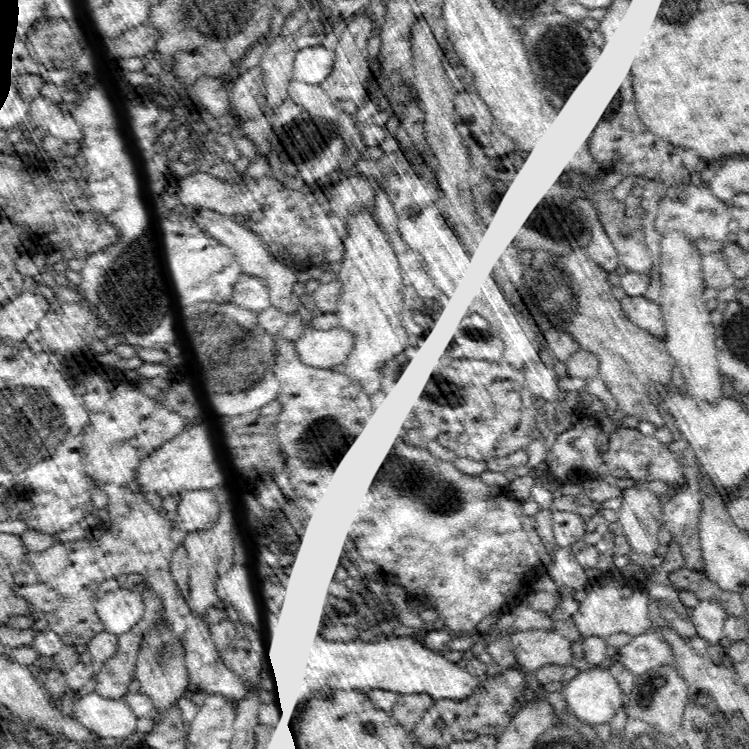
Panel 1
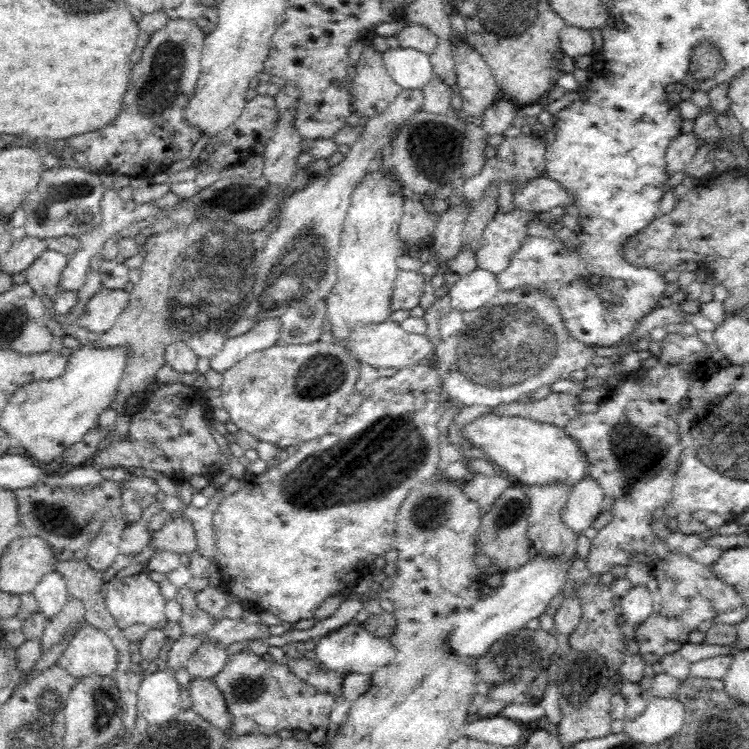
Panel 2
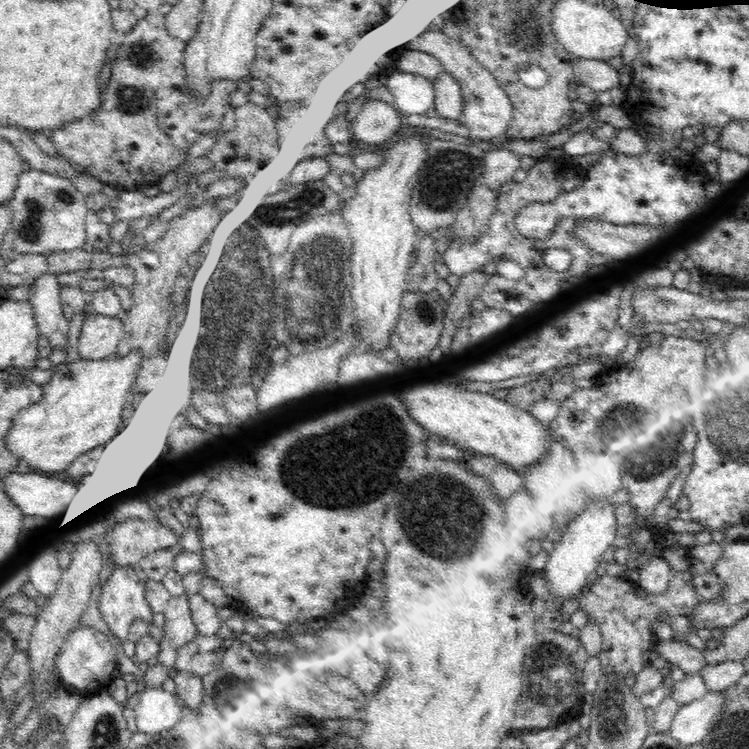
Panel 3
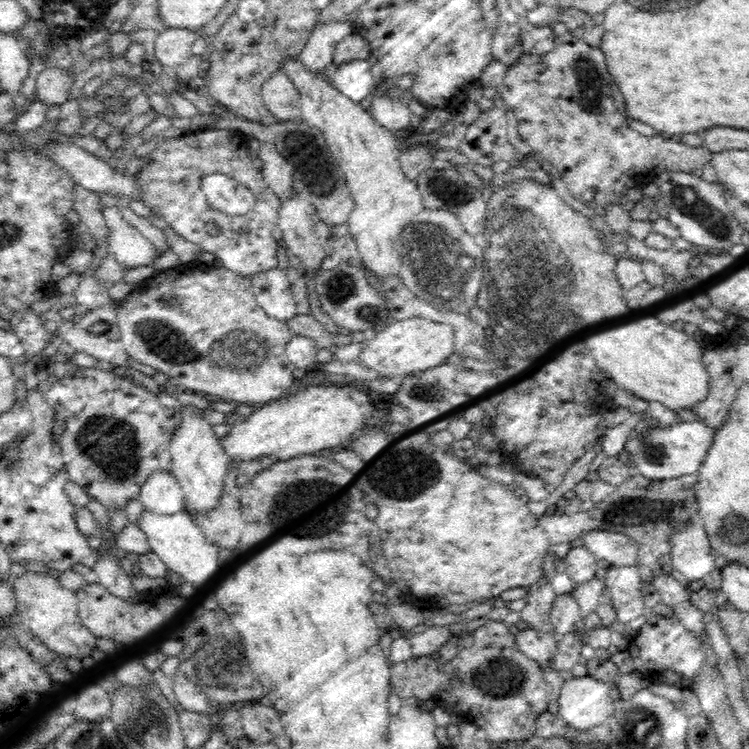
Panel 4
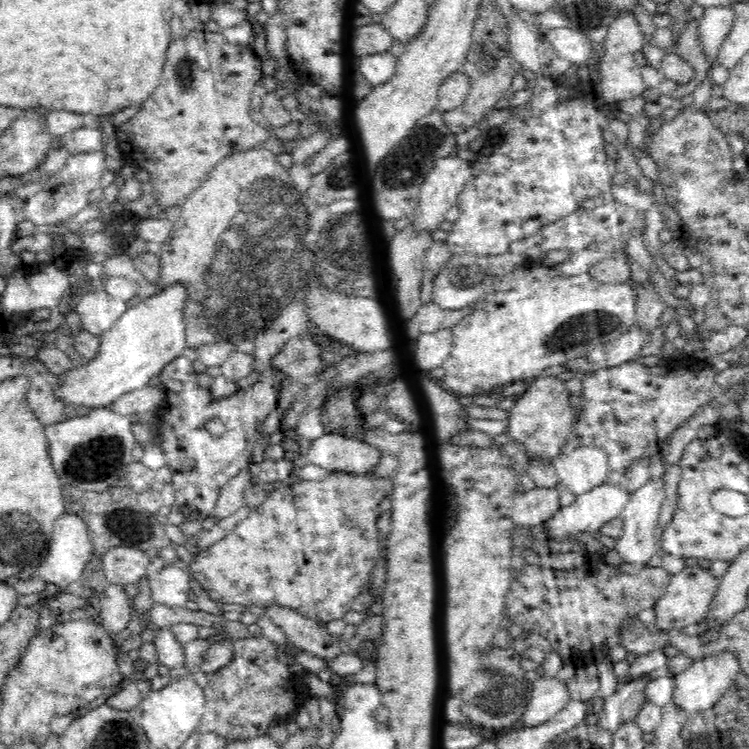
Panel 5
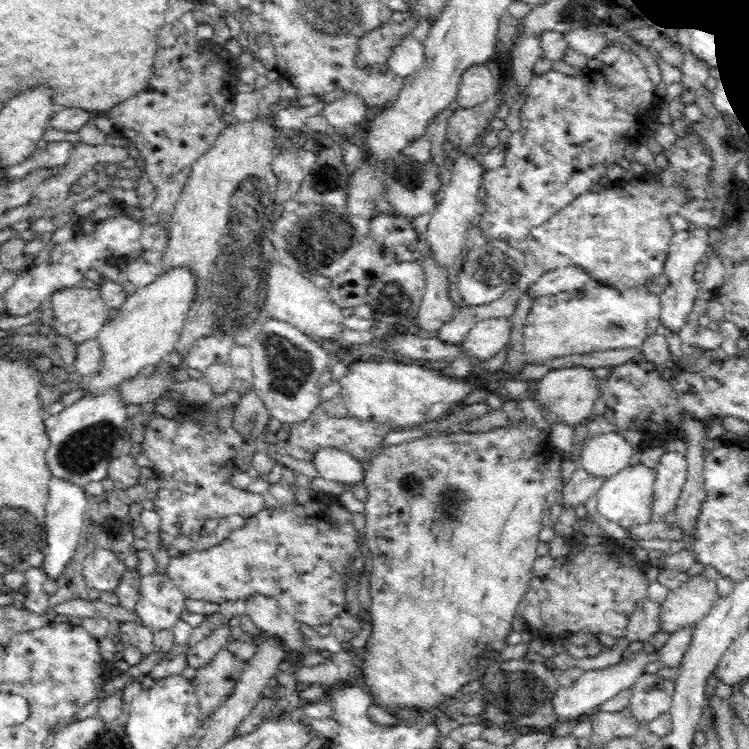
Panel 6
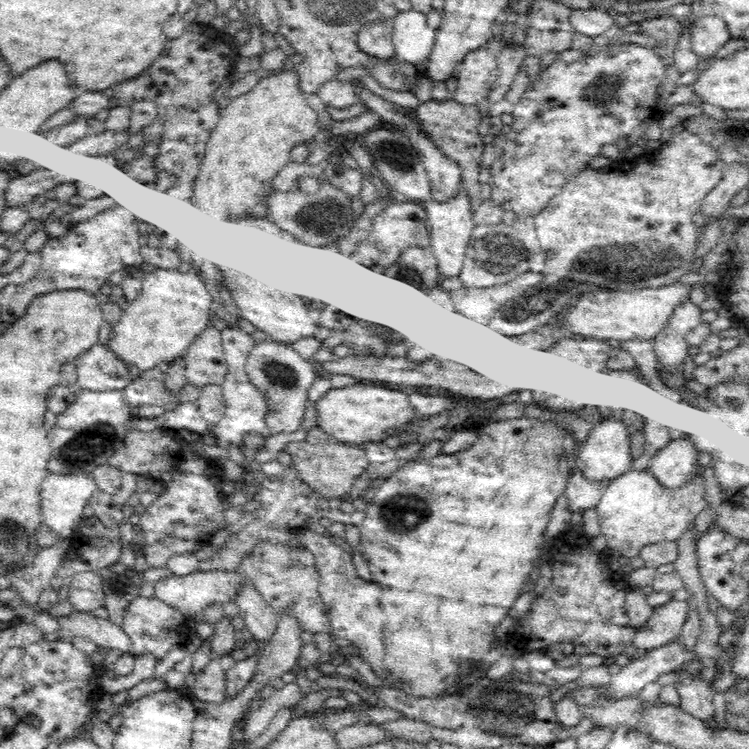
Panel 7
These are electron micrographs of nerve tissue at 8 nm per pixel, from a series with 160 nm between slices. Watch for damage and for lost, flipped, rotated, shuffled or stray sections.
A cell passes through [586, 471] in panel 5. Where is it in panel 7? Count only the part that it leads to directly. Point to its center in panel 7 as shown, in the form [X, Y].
[604, 456]

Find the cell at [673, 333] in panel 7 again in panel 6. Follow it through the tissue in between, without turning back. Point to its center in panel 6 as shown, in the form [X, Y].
[686, 249]

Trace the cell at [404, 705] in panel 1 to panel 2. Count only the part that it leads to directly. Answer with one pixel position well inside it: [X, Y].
[314, 675]

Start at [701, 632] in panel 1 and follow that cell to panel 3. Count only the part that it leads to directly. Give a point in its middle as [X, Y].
[44, 571]

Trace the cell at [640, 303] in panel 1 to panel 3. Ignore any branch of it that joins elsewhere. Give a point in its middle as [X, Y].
[99, 338]

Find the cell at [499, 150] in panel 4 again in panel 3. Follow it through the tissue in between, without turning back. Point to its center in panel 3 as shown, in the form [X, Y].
[251, 151]

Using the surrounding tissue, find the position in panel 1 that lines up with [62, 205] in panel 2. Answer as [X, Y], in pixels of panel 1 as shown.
[693, 213]

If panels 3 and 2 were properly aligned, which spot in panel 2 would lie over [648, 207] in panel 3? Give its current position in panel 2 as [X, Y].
[621, 157]

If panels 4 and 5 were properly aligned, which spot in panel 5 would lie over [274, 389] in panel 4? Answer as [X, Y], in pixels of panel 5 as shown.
[451, 383]

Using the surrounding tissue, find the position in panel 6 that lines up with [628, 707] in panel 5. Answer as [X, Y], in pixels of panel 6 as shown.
[642, 705]

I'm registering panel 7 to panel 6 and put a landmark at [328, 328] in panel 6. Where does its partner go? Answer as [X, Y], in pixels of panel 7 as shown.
[319, 351]

